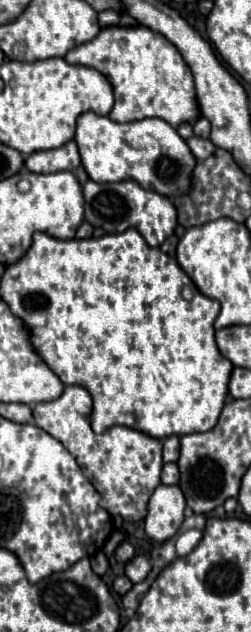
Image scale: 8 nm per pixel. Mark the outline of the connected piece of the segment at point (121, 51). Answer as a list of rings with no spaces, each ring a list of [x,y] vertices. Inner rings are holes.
[[[143,25],[105,27],[95,39],[71,49],[65,55],[65,61],[97,69],[107,77],[115,95],[115,105],[109,113],[111,121],[127,123],[145,117],[159,117],[177,129],[179,123],[195,123],[199,117],[193,75],[181,53],[163,35],[157,35]]]

